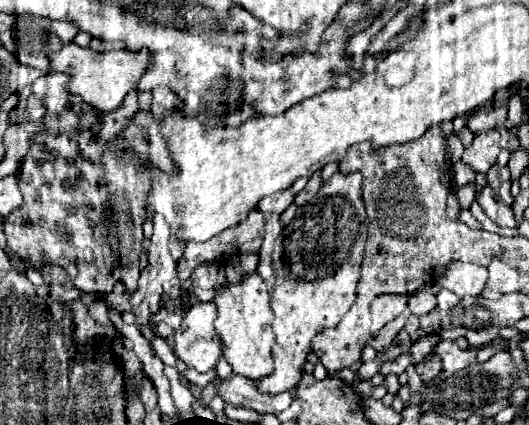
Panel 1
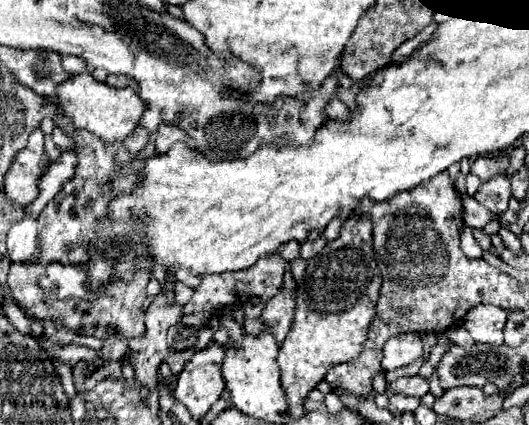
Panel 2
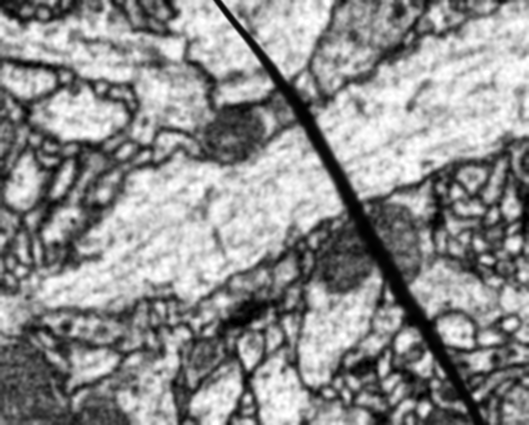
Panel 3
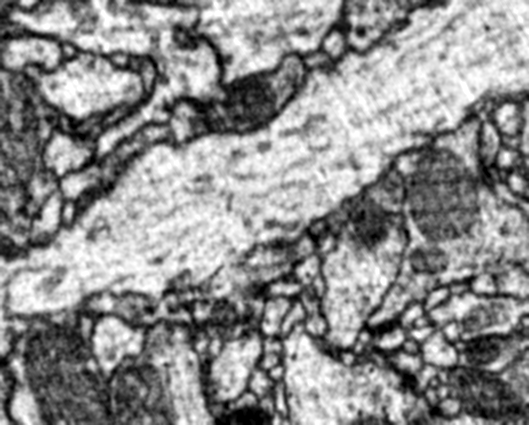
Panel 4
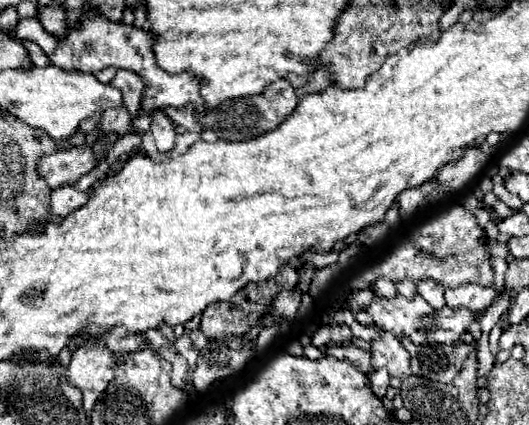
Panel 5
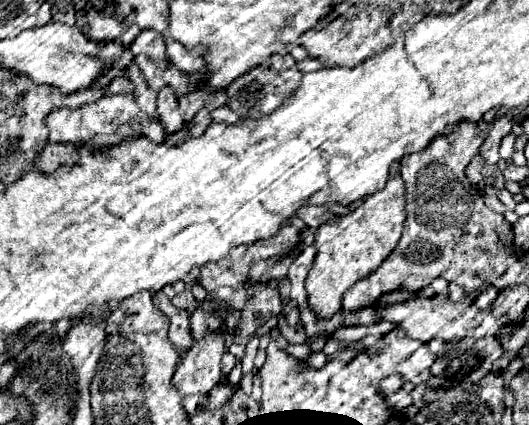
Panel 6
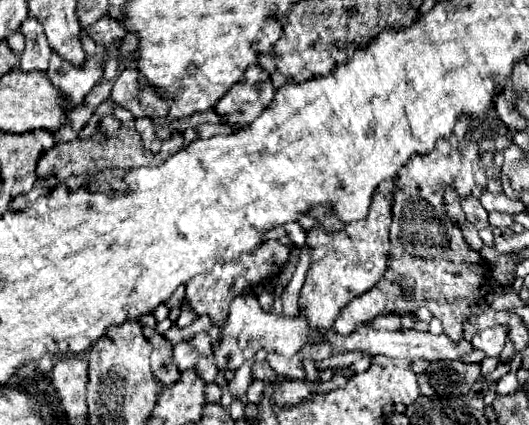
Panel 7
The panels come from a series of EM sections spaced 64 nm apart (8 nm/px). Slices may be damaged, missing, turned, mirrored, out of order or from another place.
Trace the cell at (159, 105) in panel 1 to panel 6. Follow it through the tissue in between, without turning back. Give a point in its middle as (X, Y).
(168, 107)

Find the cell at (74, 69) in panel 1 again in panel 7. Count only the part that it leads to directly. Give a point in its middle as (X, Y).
(17, 103)

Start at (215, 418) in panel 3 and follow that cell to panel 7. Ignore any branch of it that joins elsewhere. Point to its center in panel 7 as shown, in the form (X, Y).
(185, 402)

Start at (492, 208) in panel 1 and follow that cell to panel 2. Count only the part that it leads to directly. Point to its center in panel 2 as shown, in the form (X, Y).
(520, 261)

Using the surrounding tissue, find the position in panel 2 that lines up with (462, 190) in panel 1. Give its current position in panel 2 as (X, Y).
(476, 227)

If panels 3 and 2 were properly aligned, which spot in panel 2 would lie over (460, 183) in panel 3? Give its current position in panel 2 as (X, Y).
(475, 178)

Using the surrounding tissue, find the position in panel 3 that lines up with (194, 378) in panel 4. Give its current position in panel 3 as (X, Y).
(164, 413)

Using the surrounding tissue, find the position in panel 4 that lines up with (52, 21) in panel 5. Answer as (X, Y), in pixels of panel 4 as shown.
(75, 11)

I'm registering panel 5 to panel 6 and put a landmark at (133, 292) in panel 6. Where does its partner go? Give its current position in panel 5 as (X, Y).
(131, 336)

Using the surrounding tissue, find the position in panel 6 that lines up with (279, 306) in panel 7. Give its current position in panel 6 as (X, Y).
(287, 286)

